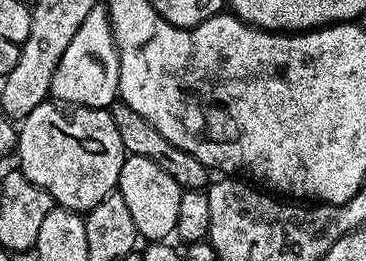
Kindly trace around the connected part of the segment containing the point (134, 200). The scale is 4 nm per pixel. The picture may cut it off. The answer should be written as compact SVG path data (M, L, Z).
M127 155L124 166L120 166L116 190L124 198L132 214L132 222L136 222L136 230L143 241L166 242L177 233L180 198L184 189L176 182L176 178L172 178L172 174L160 170L160 166L152 162L152 158Z

